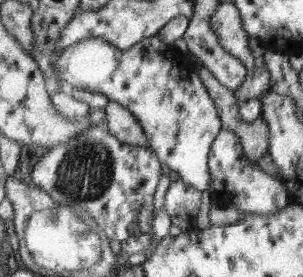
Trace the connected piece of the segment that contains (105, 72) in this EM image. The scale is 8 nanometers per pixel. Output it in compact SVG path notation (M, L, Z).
M157 36L142 39L128 50L117 49L113 43L94 37L63 49L57 60L57 79L65 89L78 87L102 93L109 101L128 109L138 119L149 140L150 149L161 158L168 170L176 171L180 179L197 190L211 191L213 179L209 171L209 153L223 129L221 116L205 82L198 74L199 69L188 58L187 52L177 49L173 43L161 41Z

